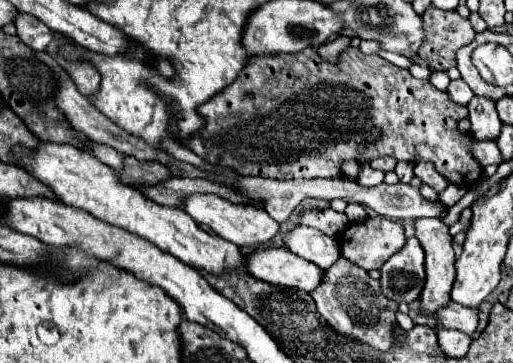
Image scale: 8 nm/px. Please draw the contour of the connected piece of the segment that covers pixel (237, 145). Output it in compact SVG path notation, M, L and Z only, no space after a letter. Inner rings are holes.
M314 47L300 51L300 55L250 59L232 85L202 103L196 111L204 119L204 127L182 139L182 147L194 151L214 167L228 167L240 175L272 179L336 179L342 173L340 165L344 159L366 157L372 161L386 155L410 163L430 161L436 165L436 171L454 185L474 185L482 175L480 163L470 155L474 139L456 129L456 123L468 115L468 109L454 103L448 93L438 91L430 81L414 79L406 69L384 61L378 55L362 55L356 47L348 47L336 65L318 57ZM374 125L382 129L382 139L364 145L364 131Z

